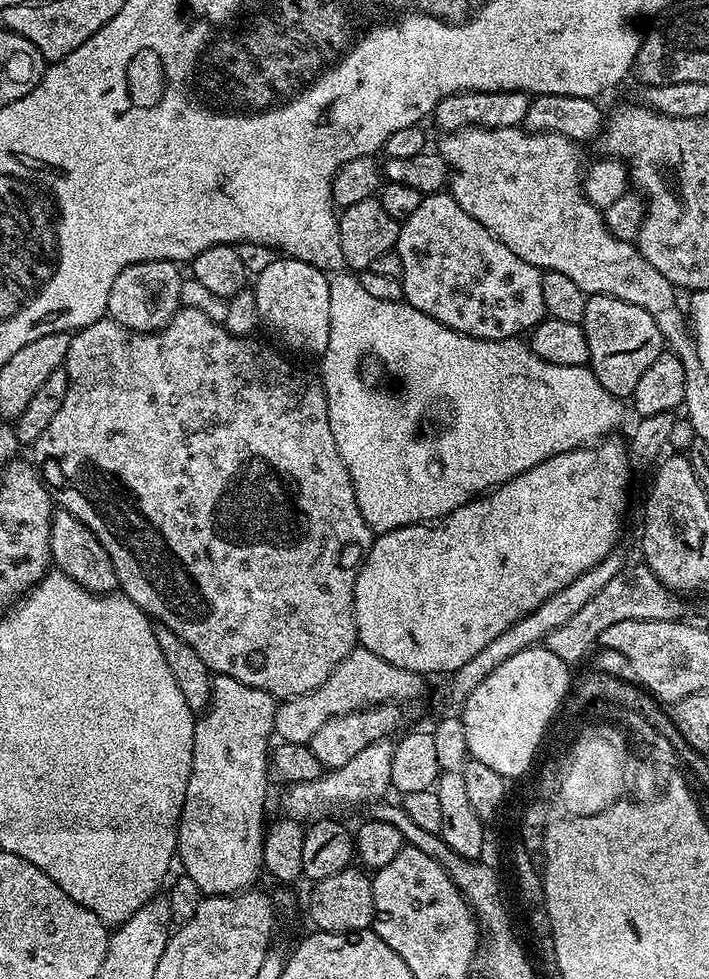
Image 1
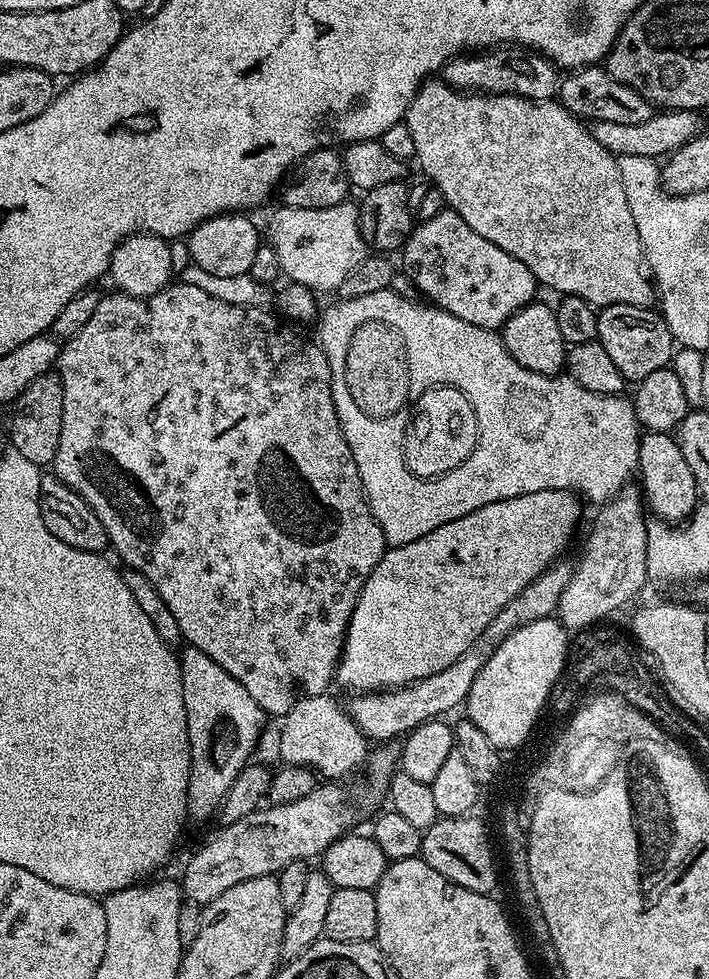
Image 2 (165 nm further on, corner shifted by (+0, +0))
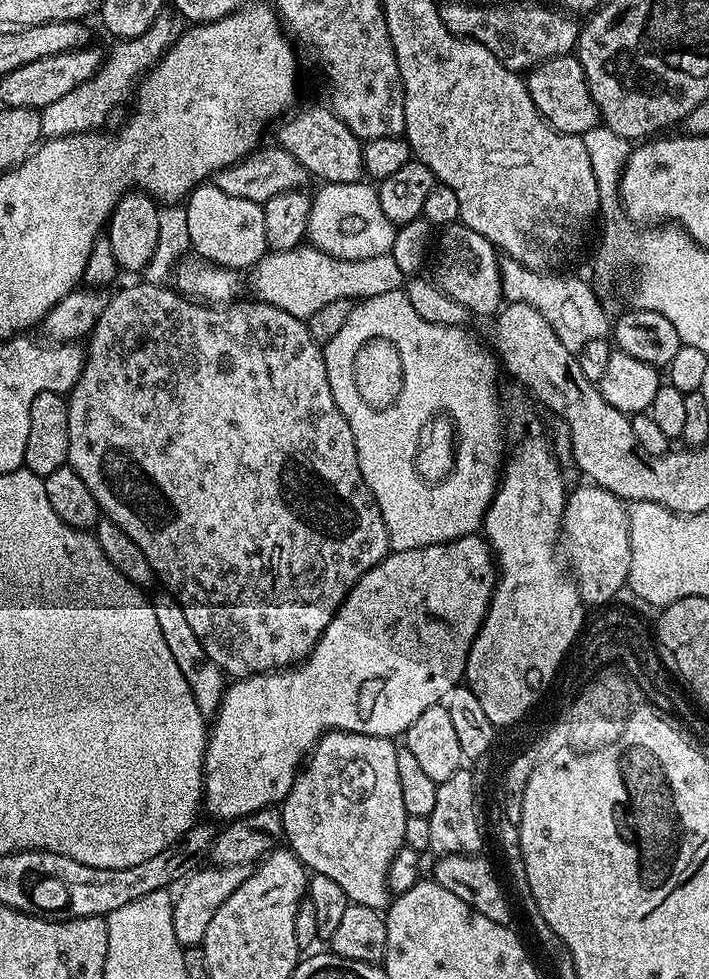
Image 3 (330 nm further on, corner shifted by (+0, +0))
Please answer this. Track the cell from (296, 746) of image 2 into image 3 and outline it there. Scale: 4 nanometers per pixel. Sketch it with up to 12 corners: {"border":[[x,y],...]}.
{"border":[[325,732],[279,809],[349,902],[390,903],[409,818],[387,736]]}

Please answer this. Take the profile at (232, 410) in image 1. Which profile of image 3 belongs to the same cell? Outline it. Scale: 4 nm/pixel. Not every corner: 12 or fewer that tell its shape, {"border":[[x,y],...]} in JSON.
{"border":[[137,282],[68,463],[232,678],[388,555],[324,349]]}

